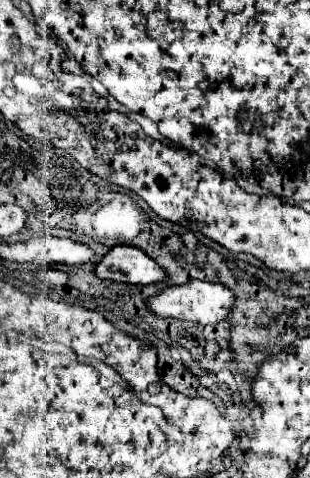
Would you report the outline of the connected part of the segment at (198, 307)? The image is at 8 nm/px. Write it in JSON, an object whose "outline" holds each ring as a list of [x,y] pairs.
{"outline":[[[189,281],[185,285],[167,287],[159,295],[149,297],[147,305],[153,313],[159,317],[175,317],[181,321],[195,321],[203,325],[219,325],[223,319],[231,315],[231,309],[235,307],[235,293],[227,289],[221,283],[209,283],[209,281]]]}

